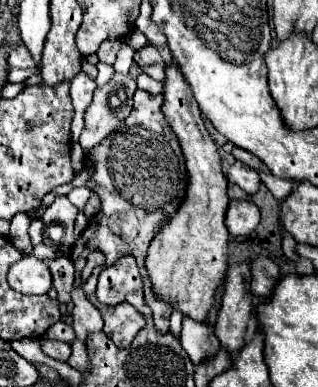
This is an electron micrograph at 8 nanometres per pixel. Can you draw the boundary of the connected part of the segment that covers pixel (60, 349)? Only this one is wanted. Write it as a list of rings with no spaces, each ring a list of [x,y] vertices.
[[[43,339],[41,349],[45,355],[57,359],[57,361],[67,361],[71,357],[71,345],[63,343],[63,341],[51,341],[51,339]]]

